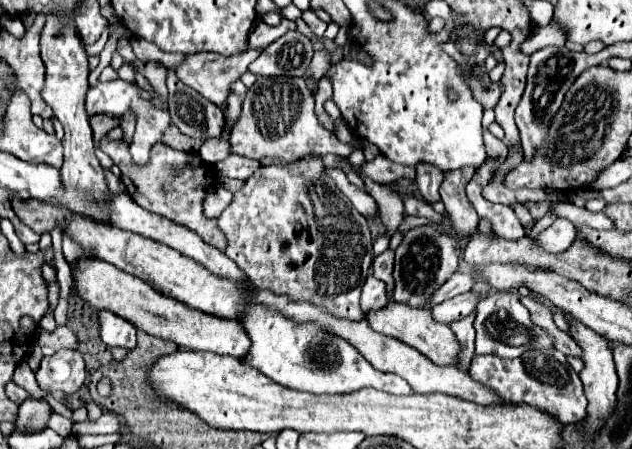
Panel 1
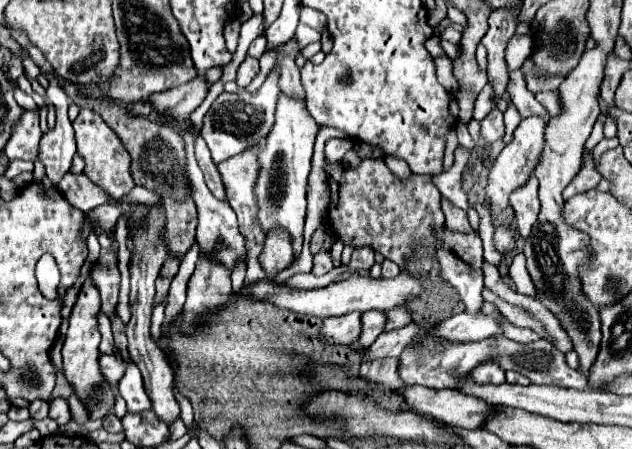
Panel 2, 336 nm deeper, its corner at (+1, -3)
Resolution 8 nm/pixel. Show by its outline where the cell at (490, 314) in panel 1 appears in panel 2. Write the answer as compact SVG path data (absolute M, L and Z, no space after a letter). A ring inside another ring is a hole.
M488 360L488 362L478 364L478 366L472 370L472 378L474 378L476 382L500 384L500 382L504 382L504 370L502 370L502 366L500 366L496 360Z

